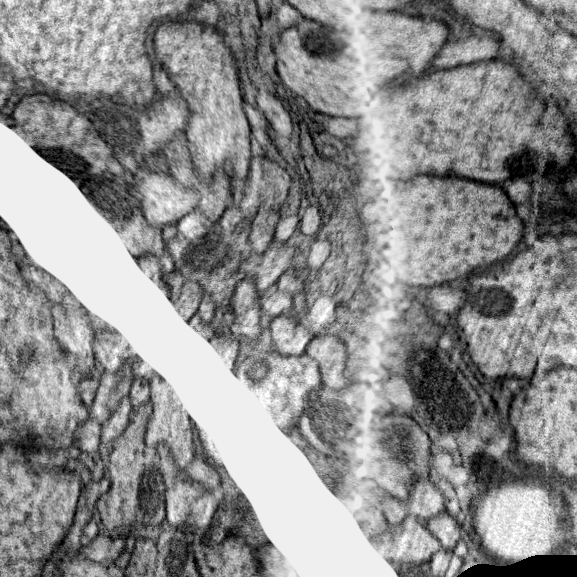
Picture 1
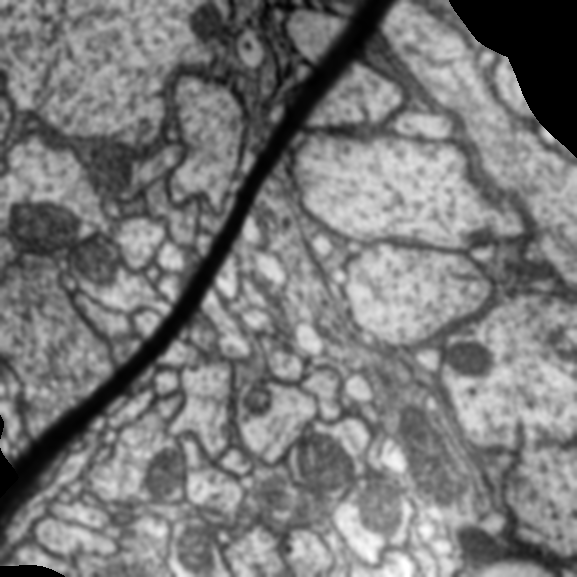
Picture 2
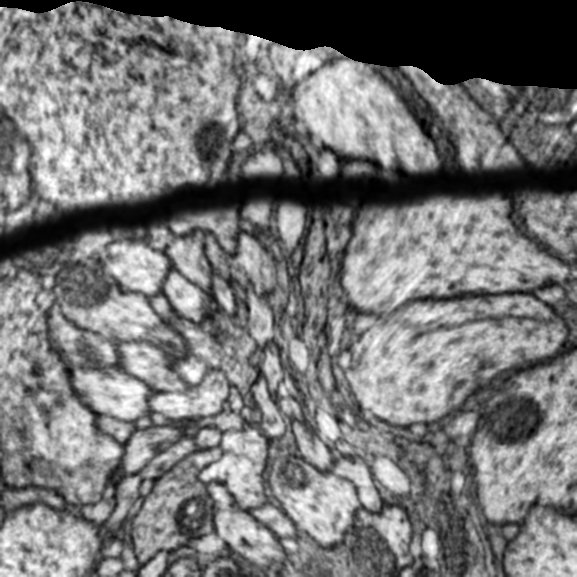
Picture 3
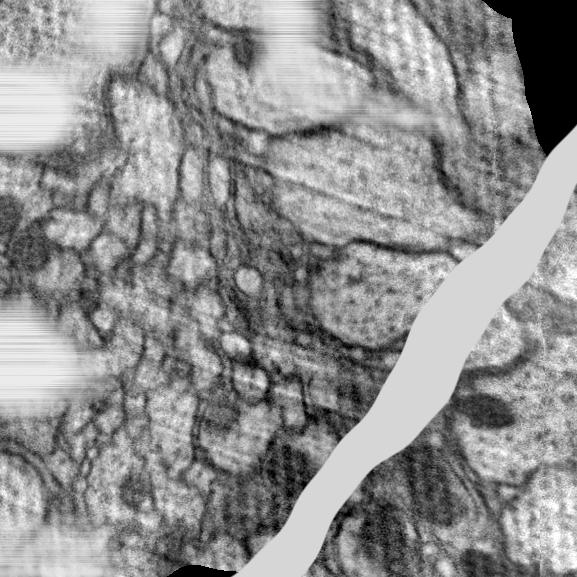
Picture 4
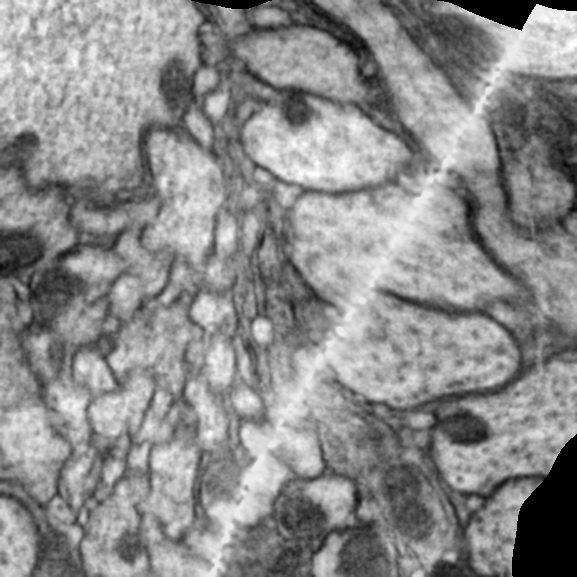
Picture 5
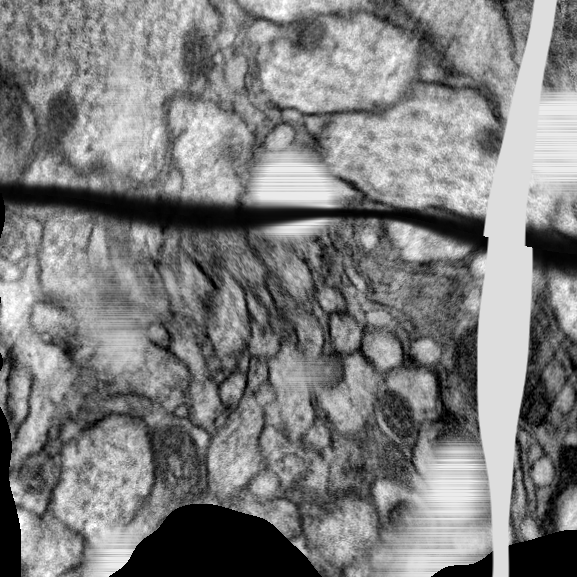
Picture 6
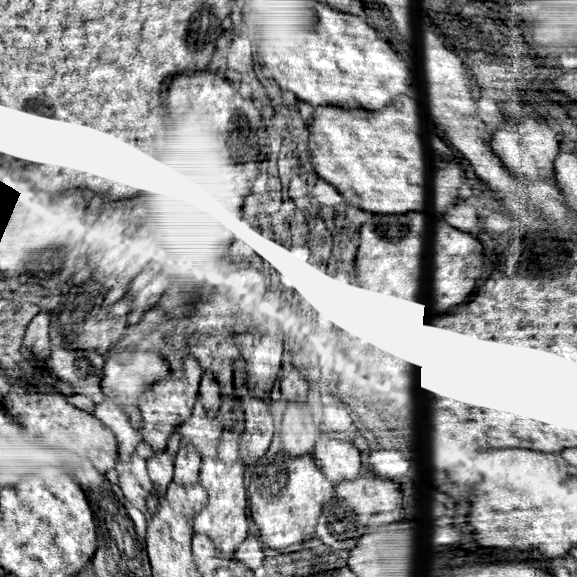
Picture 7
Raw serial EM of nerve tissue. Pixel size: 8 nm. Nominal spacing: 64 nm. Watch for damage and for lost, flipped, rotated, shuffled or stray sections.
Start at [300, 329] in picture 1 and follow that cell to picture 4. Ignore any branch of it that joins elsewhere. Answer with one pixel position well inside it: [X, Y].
[251, 381]

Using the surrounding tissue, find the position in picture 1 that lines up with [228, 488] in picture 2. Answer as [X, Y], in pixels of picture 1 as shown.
[200, 506]

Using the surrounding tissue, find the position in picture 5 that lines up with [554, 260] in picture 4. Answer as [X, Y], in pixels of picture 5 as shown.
[563, 298]

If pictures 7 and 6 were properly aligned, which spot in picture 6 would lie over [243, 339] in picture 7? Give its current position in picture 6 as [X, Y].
[265, 259]

